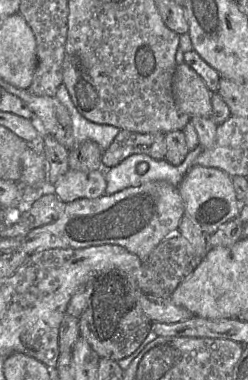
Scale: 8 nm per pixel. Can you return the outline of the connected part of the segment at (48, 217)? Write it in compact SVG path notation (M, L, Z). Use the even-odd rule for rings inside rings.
M43 194L31 205L21 209L19 221L29 229L38 228L59 219L65 209L55 194Z

